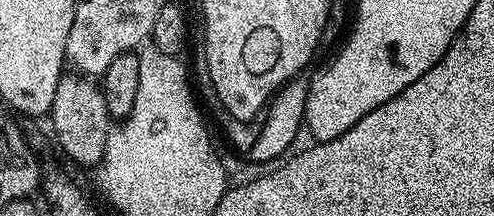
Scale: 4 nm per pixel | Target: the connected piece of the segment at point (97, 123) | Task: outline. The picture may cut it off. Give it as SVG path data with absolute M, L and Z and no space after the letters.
M84 75L72 76L62 76L59 87L55 87L55 99L48 116L53 117L53 133L62 151L77 165L96 167L101 164L111 132L111 118L98 82Z

